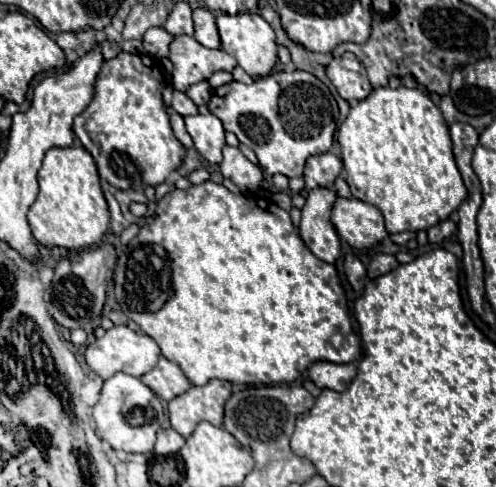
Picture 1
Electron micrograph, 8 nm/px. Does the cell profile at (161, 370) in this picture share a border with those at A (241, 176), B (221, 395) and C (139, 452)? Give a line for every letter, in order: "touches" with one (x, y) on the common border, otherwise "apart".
A: apart
B: touches (179, 393)
C: touches (151, 390)

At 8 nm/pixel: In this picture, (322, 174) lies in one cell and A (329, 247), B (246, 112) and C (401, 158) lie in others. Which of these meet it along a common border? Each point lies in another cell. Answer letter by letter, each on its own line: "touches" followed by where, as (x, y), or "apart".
A: touches (318, 187)
B: touches (312, 156)
C: touches (342, 164)

